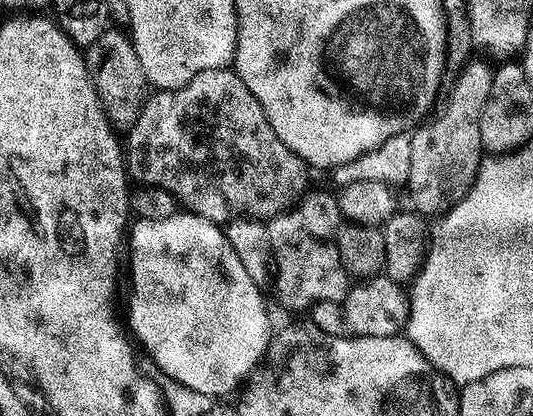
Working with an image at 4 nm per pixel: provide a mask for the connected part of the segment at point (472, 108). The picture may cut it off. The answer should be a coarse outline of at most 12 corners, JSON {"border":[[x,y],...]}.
{"border":[[469,61],[411,131],[415,213],[449,214],[480,171],[494,70]]}

